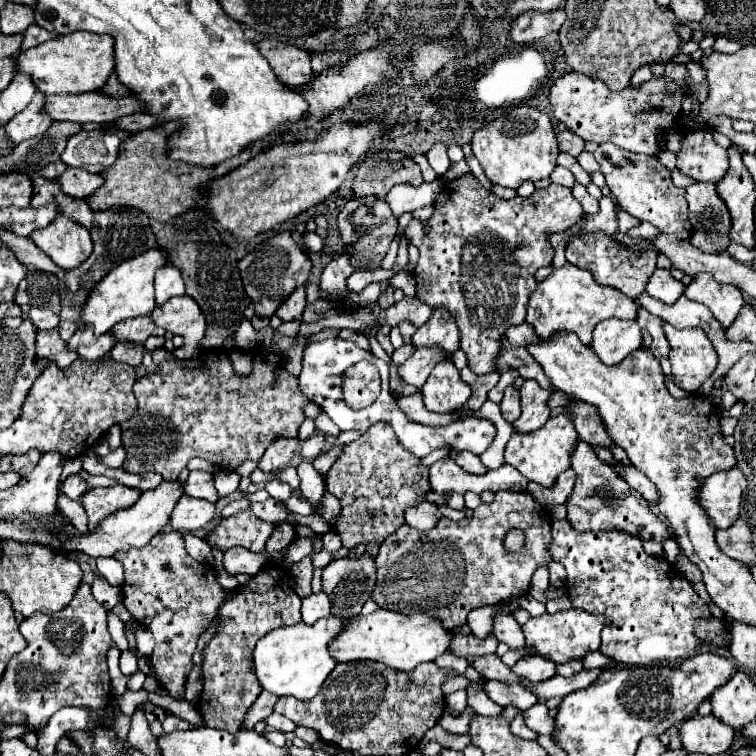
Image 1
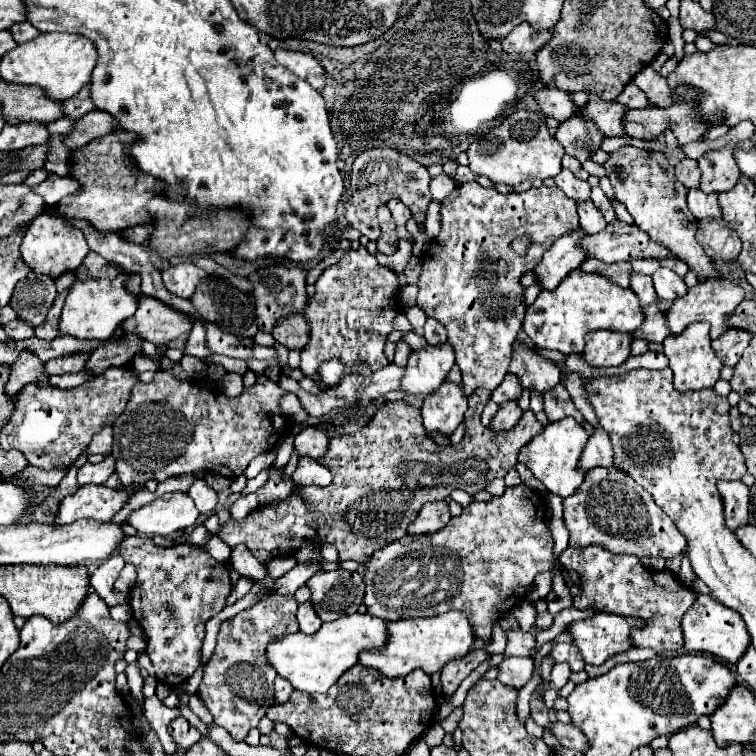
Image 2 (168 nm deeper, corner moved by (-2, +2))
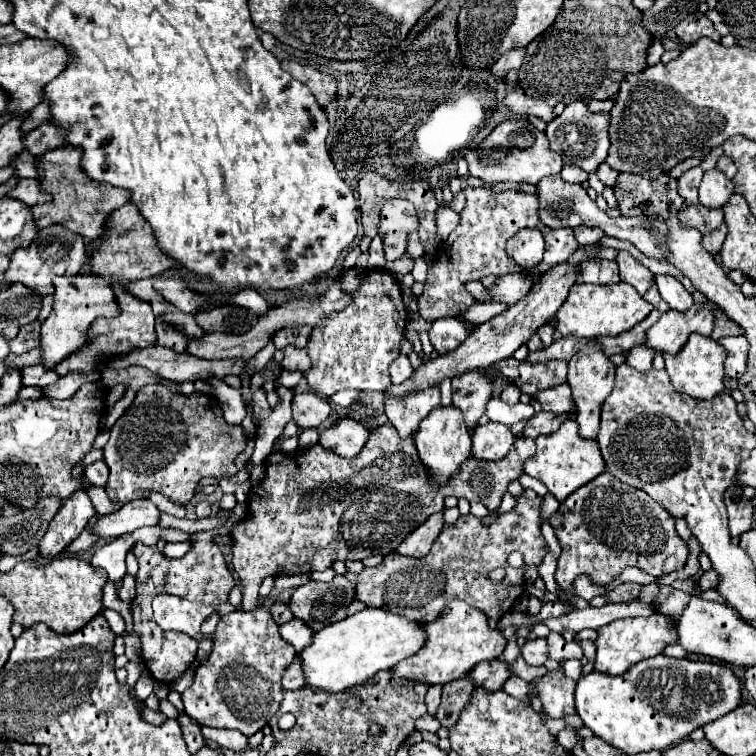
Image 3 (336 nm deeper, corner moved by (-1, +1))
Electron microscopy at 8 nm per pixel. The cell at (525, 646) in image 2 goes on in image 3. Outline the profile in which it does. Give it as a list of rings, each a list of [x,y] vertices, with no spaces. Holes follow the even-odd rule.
[[[545,638],[527,640],[521,648],[521,656],[531,666],[543,666],[547,660],[547,640]]]

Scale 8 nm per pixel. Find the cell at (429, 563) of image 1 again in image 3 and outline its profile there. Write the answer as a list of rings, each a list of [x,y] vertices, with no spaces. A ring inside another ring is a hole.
[[[525,488],[521,496],[515,496],[515,500],[517,506],[511,512],[497,514],[489,526],[483,524],[483,518],[473,514],[459,516],[455,524],[443,528],[427,558],[403,558],[401,554],[391,552],[379,566],[363,568],[355,586],[357,600],[369,608],[383,608],[415,622],[429,622],[439,616],[447,602],[457,598],[483,610],[489,618],[489,626],[497,628],[499,618],[513,608],[515,600],[523,592],[525,566],[539,568],[549,550],[539,532],[541,498],[533,490]],[[515,550],[523,554],[525,566],[521,568],[513,568],[507,562],[507,556]],[[497,566],[507,570],[501,582],[489,580],[489,572]]]

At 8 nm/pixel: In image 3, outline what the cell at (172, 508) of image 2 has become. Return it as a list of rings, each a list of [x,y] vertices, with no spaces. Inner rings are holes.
[[[135,500],[135,502],[123,504],[121,510],[99,518],[91,530],[101,538],[123,536],[123,534],[135,532],[137,528],[159,524],[159,516],[161,516],[161,510],[153,502]]]

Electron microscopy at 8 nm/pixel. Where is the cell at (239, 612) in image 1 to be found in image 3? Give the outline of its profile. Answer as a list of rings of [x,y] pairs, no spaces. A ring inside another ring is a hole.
[[[259,604],[251,612],[229,612],[215,630],[209,658],[197,668],[193,684],[181,694],[185,712],[201,724],[253,736],[279,710],[283,700],[281,676],[293,660],[295,648],[279,638],[279,624],[267,606]]]

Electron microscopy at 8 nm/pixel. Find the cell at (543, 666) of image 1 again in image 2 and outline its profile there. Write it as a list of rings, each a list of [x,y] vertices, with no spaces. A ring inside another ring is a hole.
[[[504,657],[504,661],[498,665],[498,679],[504,685],[510,687],[524,687],[534,671],[534,661],[528,657]]]

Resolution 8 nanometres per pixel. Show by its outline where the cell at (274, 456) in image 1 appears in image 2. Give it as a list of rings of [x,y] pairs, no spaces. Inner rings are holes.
[[[314,425],[314,427],[306,427],[296,435],[296,443],[294,449],[298,451],[298,455],[310,455],[312,459],[324,457],[324,453],[328,451],[328,443],[330,443],[330,431],[324,429],[322,425]]]

